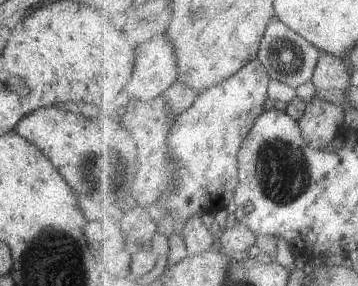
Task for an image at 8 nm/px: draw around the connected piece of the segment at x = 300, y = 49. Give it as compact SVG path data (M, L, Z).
M278 16L270 23L259 52L259 58L268 69L271 78L287 82L294 88L298 88L306 82L313 82L322 55L321 48L312 44L312 41L302 36L295 28L288 26Z

